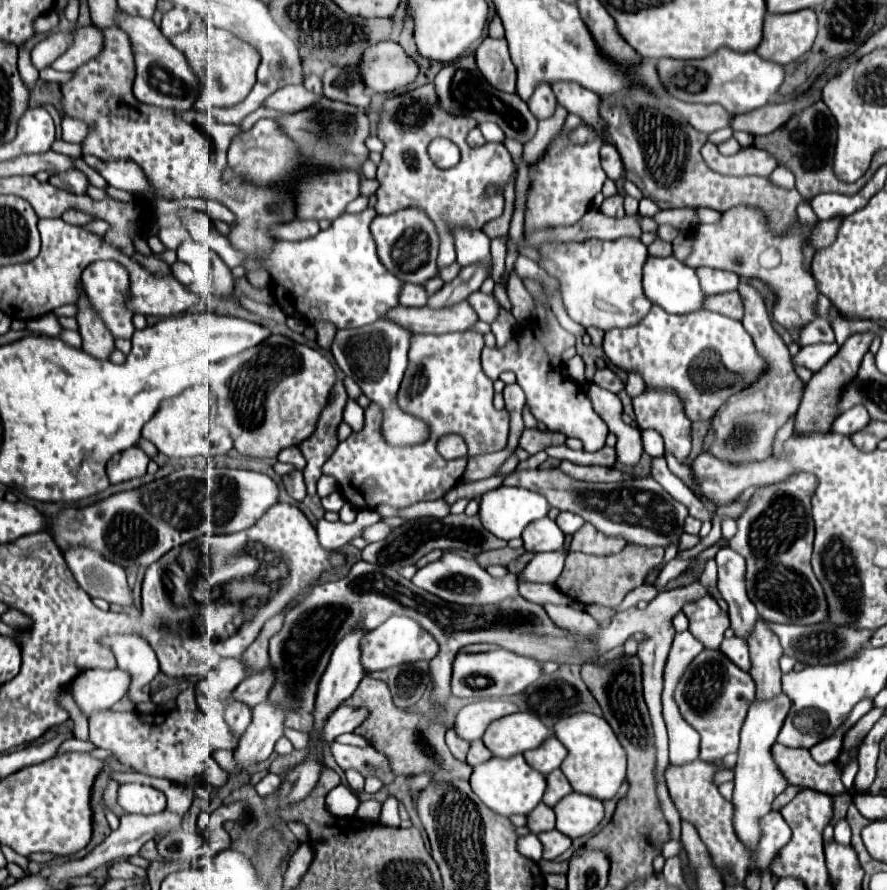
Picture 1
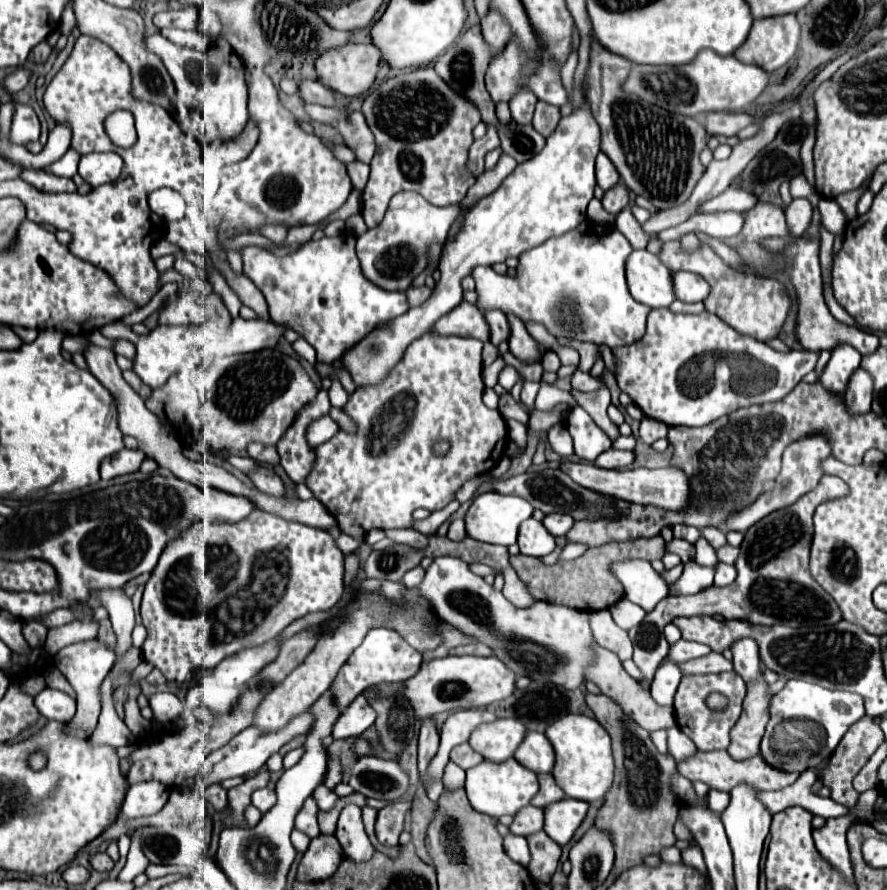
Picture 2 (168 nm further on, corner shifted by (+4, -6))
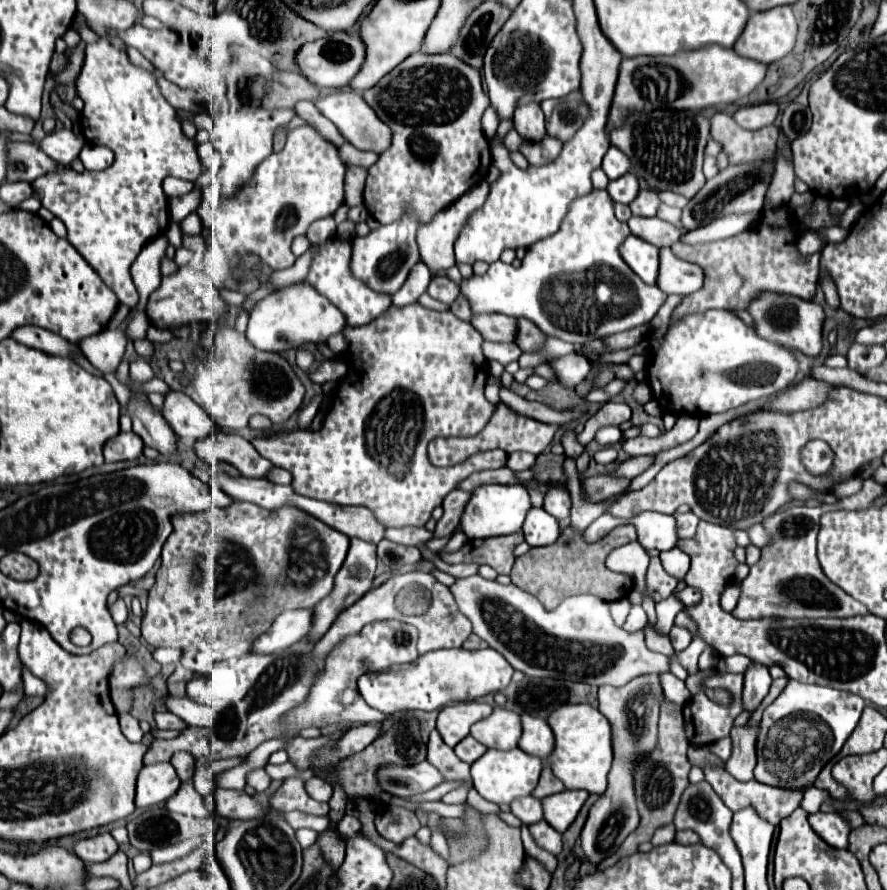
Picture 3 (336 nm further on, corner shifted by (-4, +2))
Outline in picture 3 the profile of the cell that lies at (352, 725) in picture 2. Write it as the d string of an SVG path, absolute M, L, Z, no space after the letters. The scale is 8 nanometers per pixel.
M451 648L451 650L433 650L419 656L415 662L391 668L385 672L369 672L359 678L359 692L363 700L383 712L393 714L401 710L441 710L453 702L477 700L485 694L503 692L513 676L511 664L493 648L485 650L465 650L465 648Z

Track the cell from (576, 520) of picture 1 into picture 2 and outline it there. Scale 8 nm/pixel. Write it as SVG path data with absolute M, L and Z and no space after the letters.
M547 514L543 518L543 526L553 536L565 536L569 532L569 528L573 526L573 518L569 514Z

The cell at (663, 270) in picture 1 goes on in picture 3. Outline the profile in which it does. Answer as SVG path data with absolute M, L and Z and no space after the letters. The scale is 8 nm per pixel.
M629 236L627 242L619 248L623 260L629 264L629 268L645 282L655 286L659 276L659 248L651 246L649 242Z

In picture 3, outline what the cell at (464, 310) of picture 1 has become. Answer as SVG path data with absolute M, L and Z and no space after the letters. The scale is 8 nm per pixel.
M473 314L471 324L491 342L513 342L515 340L515 320L503 314Z

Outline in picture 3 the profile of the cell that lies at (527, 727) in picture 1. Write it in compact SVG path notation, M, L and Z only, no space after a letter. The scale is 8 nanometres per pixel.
M495 706L489 718L483 718L471 726L471 736L477 742L497 750L515 748L521 738L521 732L521 716L501 706Z

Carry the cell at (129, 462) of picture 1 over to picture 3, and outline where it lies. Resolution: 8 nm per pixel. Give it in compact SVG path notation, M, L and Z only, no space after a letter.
M121 432L117 434L107 446L103 448L105 462L123 462L123 460L135 460L143 454L143 440L135 432Z

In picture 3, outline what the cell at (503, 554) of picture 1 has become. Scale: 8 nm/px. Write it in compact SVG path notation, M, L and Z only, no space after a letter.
M631 524L613 528L603 540L595 544L587 544L579 532L575 532L573 528L565 528L555 544L543 548L529 548L527 554L519 556L515 560L511 580L515 586L535 596L547 610L553 610L567 596L575 594L593 594L605 602L613 602L625 598L633 590L633 584L625 574L611 572L605 566L605 558L615 546L623 546L631 540L637 540L637 532Z

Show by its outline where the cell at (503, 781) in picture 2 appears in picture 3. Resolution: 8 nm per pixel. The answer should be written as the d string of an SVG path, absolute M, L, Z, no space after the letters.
M513 748L509 752L499 752L499 750L487 750L483 754L483 758L479 758L479 762L475 762L471 766L471 778L473 778L473 786L475 790L489 802L495 804L511 804L515 798L521 796L529 796L537 782L539 782L539 774L541 774L541 760L535 756L525 754L521 748Z

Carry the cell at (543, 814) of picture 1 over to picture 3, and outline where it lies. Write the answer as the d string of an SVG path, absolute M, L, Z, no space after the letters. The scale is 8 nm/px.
M535 796L517 798L515 802L511 802L511 812L527 826L543 820L543 806L541 800L537 800Z

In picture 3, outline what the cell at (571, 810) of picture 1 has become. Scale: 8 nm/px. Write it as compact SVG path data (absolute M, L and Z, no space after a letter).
M563 790L559 794L543 798L541 802L543 802L543 810L545 810L545 820L557 832L565 832L577 818L577 814L587 798L589 798L589 792L585 792L585 790Z

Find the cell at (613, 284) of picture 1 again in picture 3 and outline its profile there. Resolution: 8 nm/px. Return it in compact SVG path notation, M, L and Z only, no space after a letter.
M593 190L587 198L577 198L571 204L571 214L559 232L527 248L519 268L499 260L483 276L463 280L461 294L477 314L499 312L527 318L547 336L571 344L643 326L657 314L667 294L657 286L647 286L621 258L619 246L629 234L629 226L615 218L607 190Z

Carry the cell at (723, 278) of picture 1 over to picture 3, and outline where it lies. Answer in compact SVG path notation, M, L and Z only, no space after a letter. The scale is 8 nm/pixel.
M661 248L659 260L661 260L661 266L659 266L657 286L665 294L689 296L689 294L701 290L705 274L697 264L677 258L671 248Z

